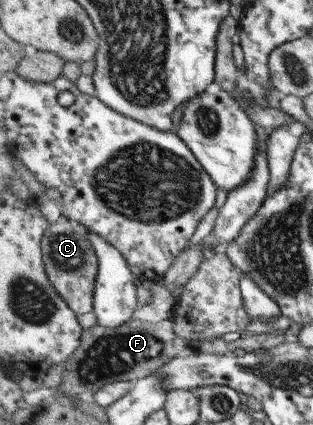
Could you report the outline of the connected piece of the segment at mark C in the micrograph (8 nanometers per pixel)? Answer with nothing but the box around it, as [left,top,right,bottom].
[43,216,99,315]

